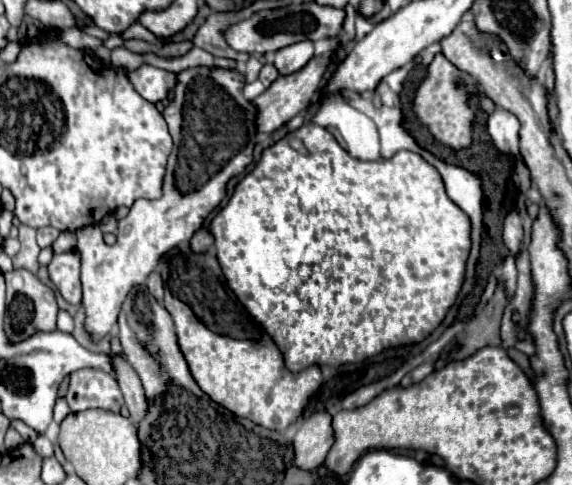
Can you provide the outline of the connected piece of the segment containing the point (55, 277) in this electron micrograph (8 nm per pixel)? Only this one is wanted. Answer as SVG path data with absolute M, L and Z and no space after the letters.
M69 251L69 253L55 253L47 271L49 279L57 287L57 291L63 295L63 299L71 305L81 303L81 281L79 281L79 251Z

